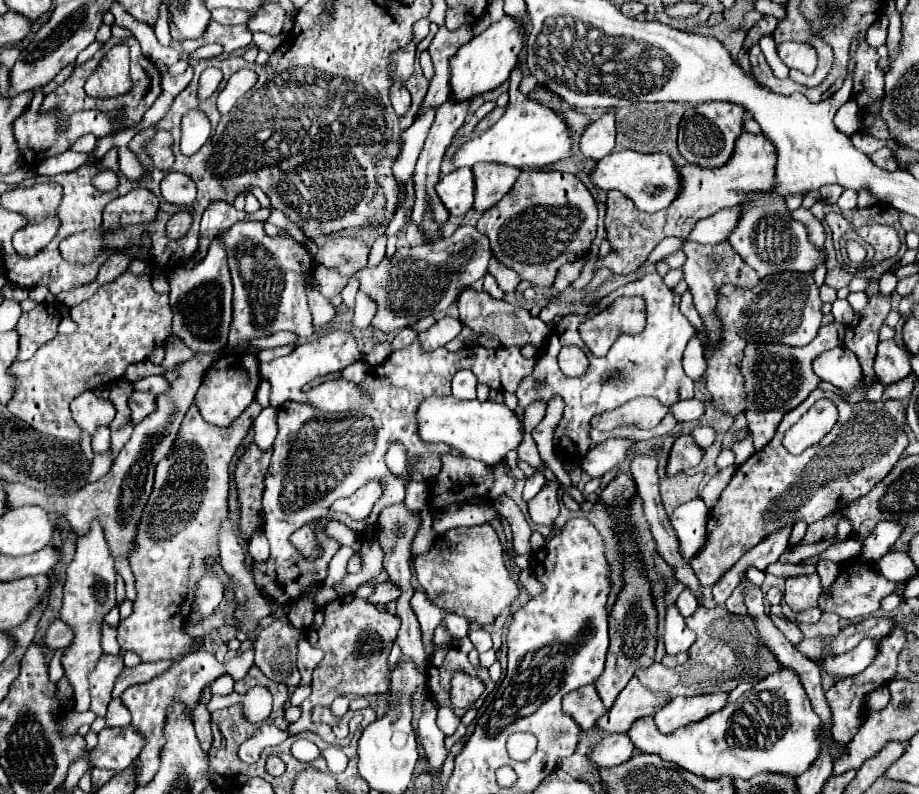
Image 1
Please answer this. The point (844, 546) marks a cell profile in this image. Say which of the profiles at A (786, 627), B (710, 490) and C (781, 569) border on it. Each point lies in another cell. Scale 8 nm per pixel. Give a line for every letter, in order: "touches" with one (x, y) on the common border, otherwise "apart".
A: apart
B: apart
C: touches (809, 563)

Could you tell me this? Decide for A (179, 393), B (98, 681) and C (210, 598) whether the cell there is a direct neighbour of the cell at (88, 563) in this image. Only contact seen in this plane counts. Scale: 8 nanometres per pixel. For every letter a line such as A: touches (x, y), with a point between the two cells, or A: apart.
A: touches (103, 535)
B: touches (88, 681)
C: apart

